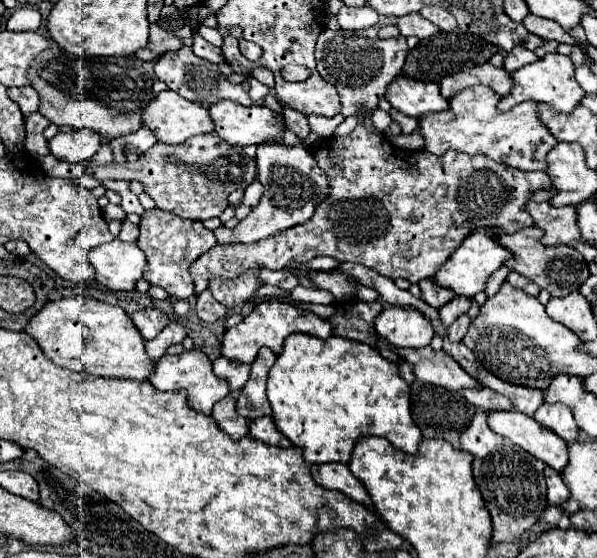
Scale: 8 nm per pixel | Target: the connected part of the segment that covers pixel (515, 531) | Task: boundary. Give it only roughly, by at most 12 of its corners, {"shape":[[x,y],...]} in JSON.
{"shape":[[476,412],[460,436],[494,542],[518,542],[548,506],[544,468]]}

